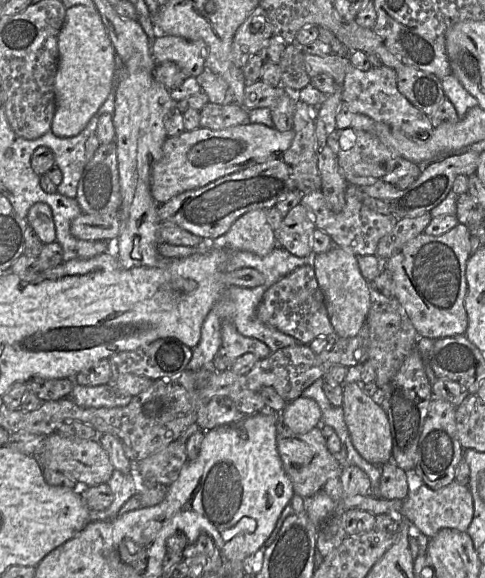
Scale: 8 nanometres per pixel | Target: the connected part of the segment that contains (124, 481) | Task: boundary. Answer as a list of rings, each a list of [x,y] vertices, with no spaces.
[[[114,470],[107,484],[113,491],[114,500],[106,510],[92,512],[90,515],[91,522],[114,519],[127,500],[137,493],[136,484],[131,473],[124,474],[118,470]]]

